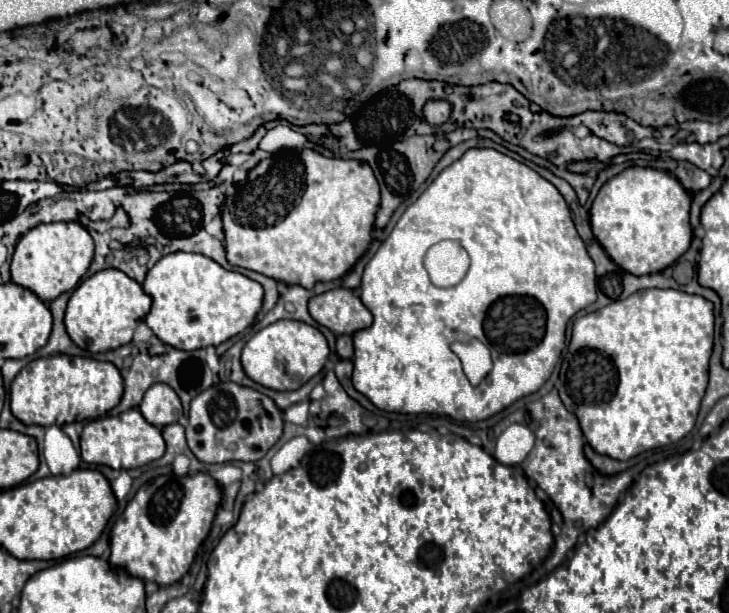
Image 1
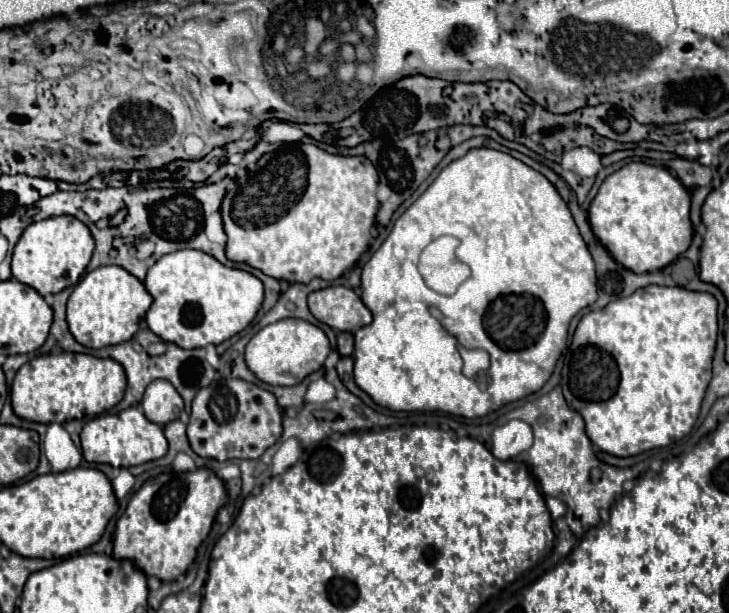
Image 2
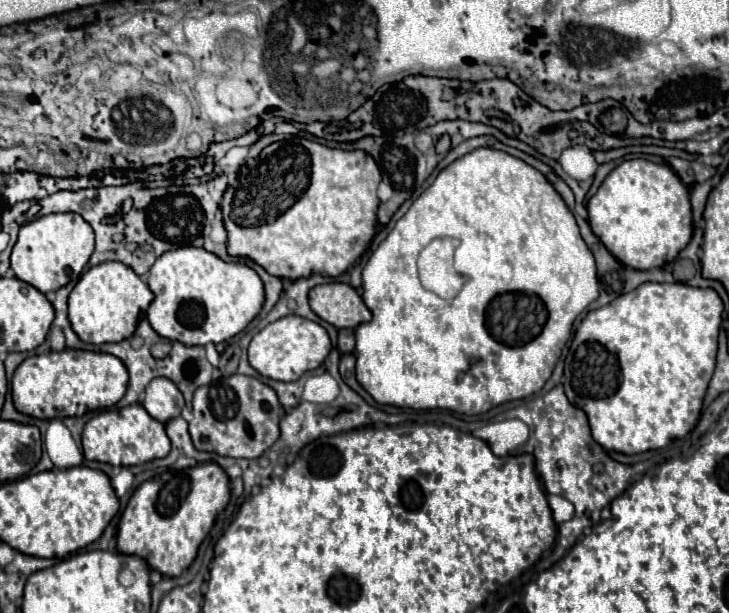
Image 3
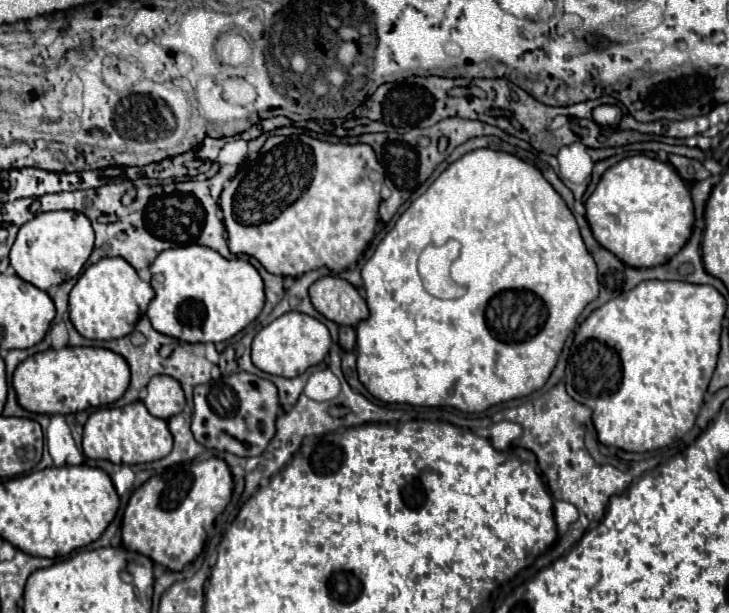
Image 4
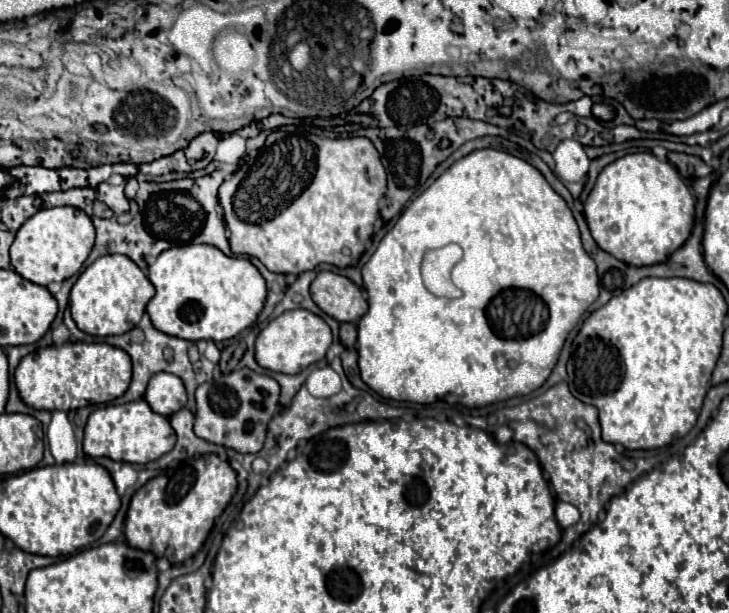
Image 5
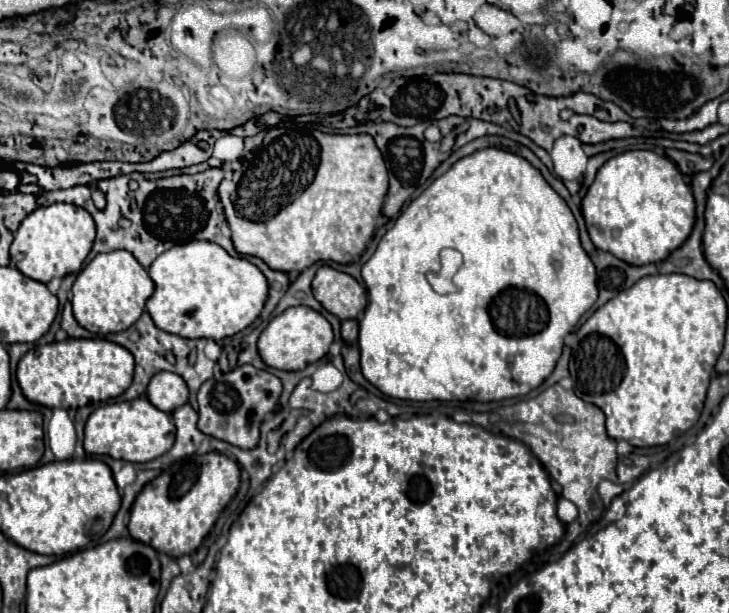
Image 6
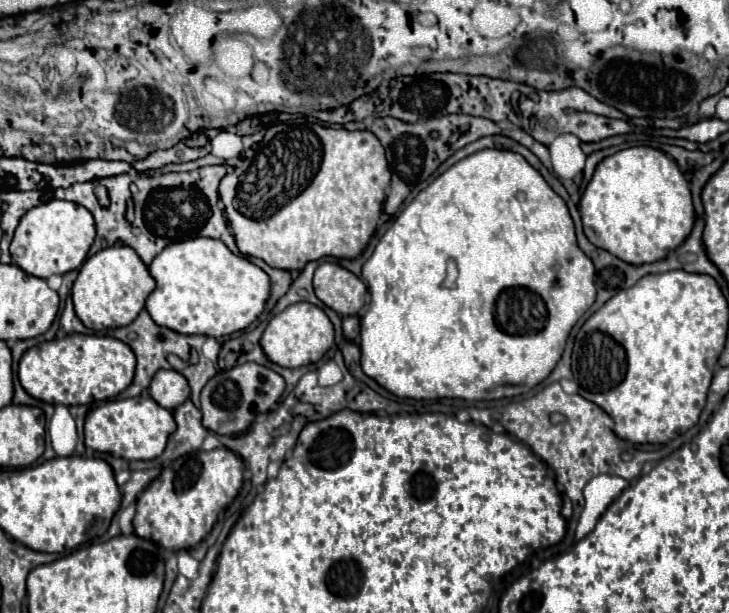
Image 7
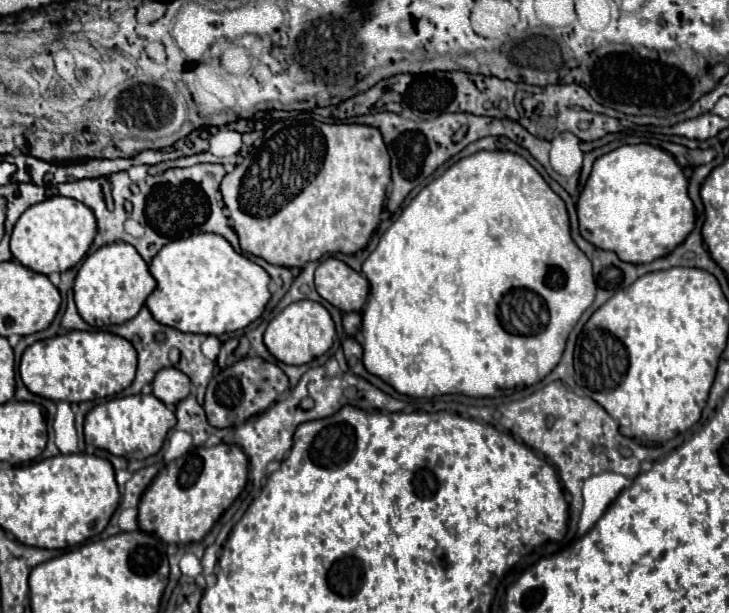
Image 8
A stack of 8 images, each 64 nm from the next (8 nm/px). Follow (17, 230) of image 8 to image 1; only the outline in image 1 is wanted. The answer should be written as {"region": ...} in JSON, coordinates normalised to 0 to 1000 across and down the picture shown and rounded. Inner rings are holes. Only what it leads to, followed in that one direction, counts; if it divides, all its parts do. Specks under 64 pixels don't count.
{"region":[[[71,362],[38,375],[22,398],[14,447],[16,460],[47,476],[58,493],[74,489],[82,480],[102,473],[123,437],[129,395],[110,362]]]}

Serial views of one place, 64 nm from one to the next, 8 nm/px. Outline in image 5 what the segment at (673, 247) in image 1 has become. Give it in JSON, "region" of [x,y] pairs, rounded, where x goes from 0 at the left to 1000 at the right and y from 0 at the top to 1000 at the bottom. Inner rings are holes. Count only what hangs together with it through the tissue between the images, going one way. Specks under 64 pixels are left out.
{"region":[[[878,248],[859,251],[823,281],[809,320],[801,330],[801,352],[809,369],[812,388],[826,408],[837,411],[864,434],[894,434],[914,427],[916,418],[944,392],[949,365],[955,359],[953,330],[948,307],[938,300],[938,294],[919,264],[905,264],[897,251]]]}

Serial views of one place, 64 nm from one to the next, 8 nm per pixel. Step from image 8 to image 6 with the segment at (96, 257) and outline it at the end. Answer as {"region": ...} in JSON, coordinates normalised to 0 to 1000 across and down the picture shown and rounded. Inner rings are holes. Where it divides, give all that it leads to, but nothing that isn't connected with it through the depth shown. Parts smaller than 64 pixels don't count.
{"region":[[[173,408],[134,414],[107,447],[99,467],[99,506],[104,525],[126,545],[170,542],[189,525],[198,509],[200,489],[211,480],[211,460],[203,444]]]}

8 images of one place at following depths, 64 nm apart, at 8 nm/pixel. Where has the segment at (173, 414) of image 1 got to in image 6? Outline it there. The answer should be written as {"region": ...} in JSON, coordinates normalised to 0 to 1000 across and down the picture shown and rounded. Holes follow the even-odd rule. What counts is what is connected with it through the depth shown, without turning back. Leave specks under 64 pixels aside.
{"region":[[[217,607],[206,620],[200,646],[214,666],[233,675],[258,656],[258,633],[255,623],[239,607]]]}

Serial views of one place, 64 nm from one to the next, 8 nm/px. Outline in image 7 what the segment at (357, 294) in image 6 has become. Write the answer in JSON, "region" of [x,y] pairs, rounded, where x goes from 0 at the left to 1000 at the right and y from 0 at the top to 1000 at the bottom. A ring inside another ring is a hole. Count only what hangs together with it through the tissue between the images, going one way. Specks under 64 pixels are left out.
{"region":[[[444,427],[433,437],[431,476],[450,502],[461,506],[469,519],[491,515],[499,506],[499,460],[464,431]]]}

